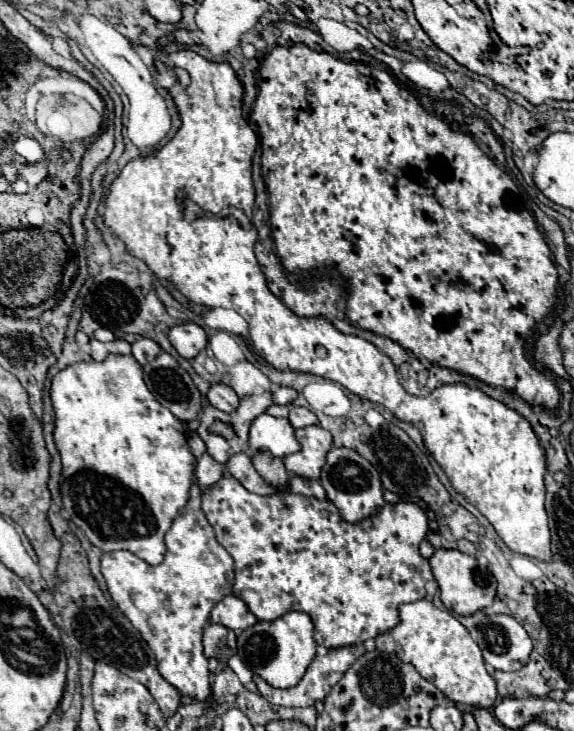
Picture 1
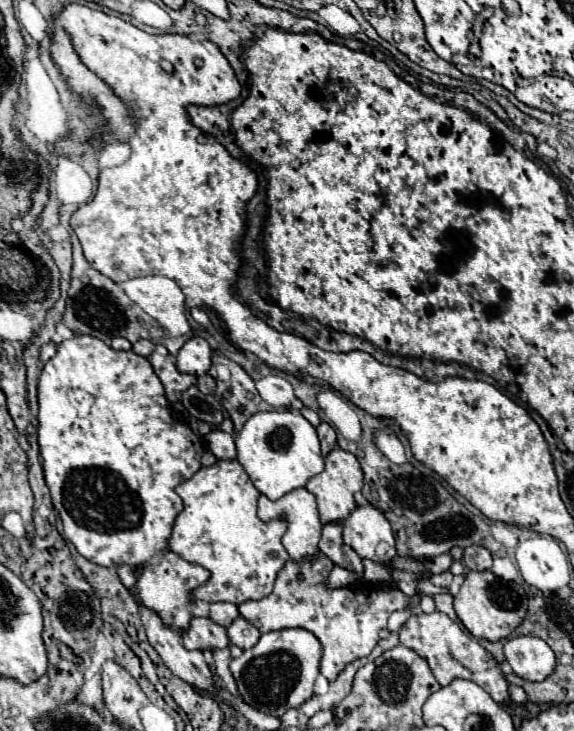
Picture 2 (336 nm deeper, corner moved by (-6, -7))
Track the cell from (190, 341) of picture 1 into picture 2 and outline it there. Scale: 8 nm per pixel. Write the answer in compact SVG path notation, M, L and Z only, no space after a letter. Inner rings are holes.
M192 337L182 345L182 349L176 355L176 367L180 373L188 373L194 377L200 377L208 373L212 359L212 349L204 337Z

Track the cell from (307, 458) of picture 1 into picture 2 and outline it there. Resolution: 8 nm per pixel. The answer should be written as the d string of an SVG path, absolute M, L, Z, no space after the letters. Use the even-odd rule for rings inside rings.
M334 447L334 451L326 455L326 469L314 479L310 479L306 489L316 497L320 521L328 525L328 523L342 523L350 517L350 513L356 509L356 493L362 491L362 485L364 485L364 473L358 459L352 453Z

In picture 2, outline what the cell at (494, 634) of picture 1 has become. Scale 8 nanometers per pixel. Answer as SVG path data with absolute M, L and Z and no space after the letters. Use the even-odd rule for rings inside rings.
M534 635L508 639L504 655L514 673L526 681L544 681L556 669L556 657L550 645Z

